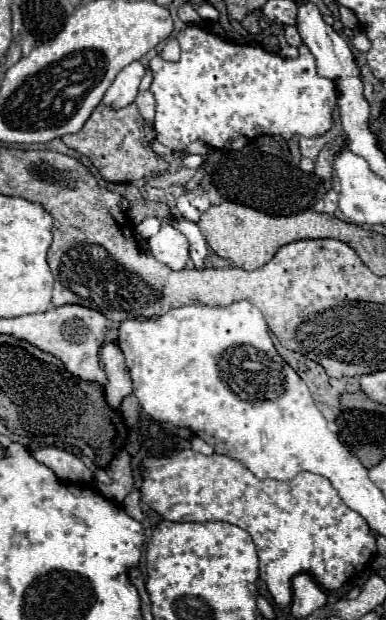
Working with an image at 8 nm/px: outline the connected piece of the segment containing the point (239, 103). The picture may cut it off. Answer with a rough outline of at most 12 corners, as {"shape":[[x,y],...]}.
{"shape":[[198,26],[150,60],[158,142],[334,128],[338,80]]}

